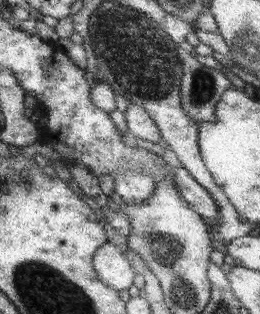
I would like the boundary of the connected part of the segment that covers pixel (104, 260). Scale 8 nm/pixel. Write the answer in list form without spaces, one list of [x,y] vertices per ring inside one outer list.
[[[113,243],[104,244],[96,252],[93,263],[100,280],[111,289],[125,291],[133,285],[135,273],[132,265],[126,255],[123,255],[123,252],[119,251]]]

